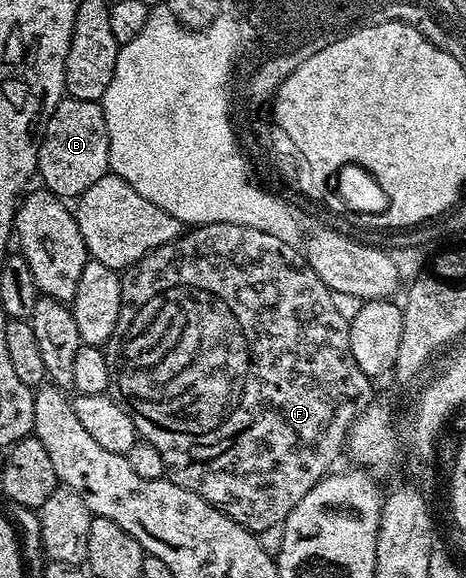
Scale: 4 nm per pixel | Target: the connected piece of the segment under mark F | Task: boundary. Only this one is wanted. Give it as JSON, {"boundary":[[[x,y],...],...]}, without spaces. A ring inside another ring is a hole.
{"boundary":[[[211,223],[190,228],[177,240],[153,249],[146,257],[124,270],[119,323],[115,323],[113,337],[108,343],[115,387],[123,387],[115,391],[125,391],[123,395],[129,395],[137,413],[143,415],[143,419],[133,421],[133,426],[144,440],[152,443],[159,455],[163,455],[168,480],[199,495],[254,535],[274,527],[275,524],[285,524],[299,499],[303,499],[303,495],[307,495],[307,491],[318,485],[321,478],[336,466],[333,464],[336,463],[337,456],[340,453],[342,456],[346,448],[349,428],[374,400],[374,382],[363,375],[363,371],[359,371],[359,363],[355,363],[355,355],[351,355],[350,318],[341,314],[337,302],[338,298],[333,290],[325,286],[319,275],[315,275],[315,271],[305,260],[304,252],[297,245],[288,245],[283,239],[275,239],[275,235],[267,235],[267,231],[235,223]],[[141,387],[145,387],[147,397],[137,395],[139,391],[143,391]],[[149,405],[155,409],[151,421],[147,417]]]}

